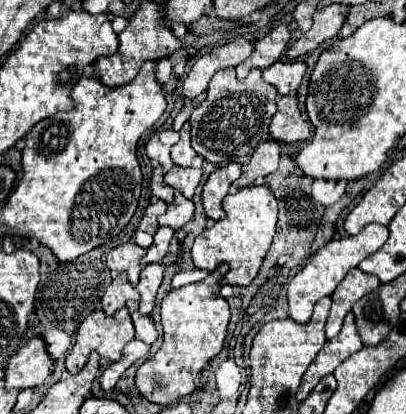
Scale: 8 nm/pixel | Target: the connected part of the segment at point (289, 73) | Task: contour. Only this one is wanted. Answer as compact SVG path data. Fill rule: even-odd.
M274 62L268 70L262 70L262 78L276 86L280 94L296 94L306 72L304 62Z

